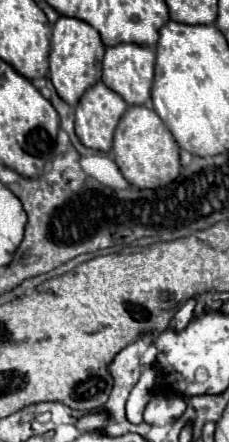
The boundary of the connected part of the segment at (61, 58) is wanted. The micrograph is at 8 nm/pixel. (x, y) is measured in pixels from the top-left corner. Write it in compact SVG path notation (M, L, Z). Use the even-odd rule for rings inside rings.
M60 17L52 31L52 51L50 51L50 81L56 89L56 93L72 107L78 105L80 97L100 81L102 77L102 57L104 57L104 45L100 41L100 35L94 27L86 25L84 21Z

